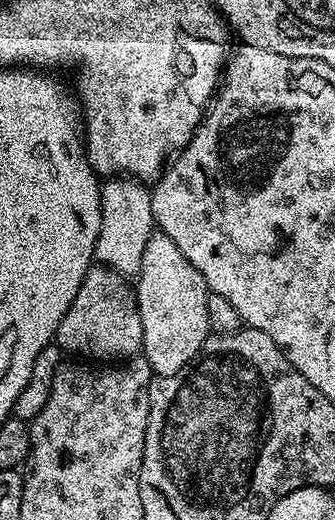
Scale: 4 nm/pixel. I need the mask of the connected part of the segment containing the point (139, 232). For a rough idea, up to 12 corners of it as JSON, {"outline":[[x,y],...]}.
{"outline":[[129,176],[101,187],[94,255],[137,273],[155,229],[151,189]]}

